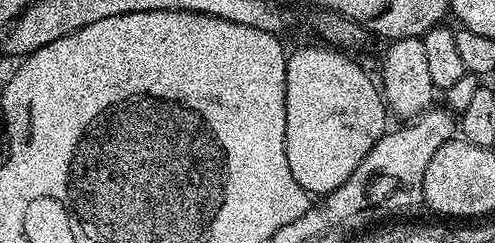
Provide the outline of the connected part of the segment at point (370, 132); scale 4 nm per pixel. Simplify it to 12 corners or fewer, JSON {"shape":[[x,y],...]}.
{"shape":[[346,52],[287,58],[289,171],[326,195],[388,132]]}

